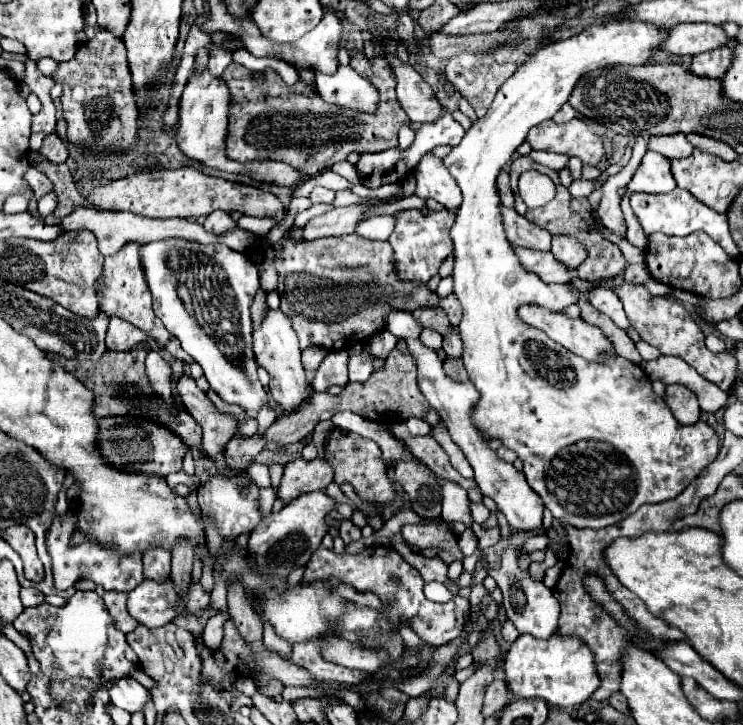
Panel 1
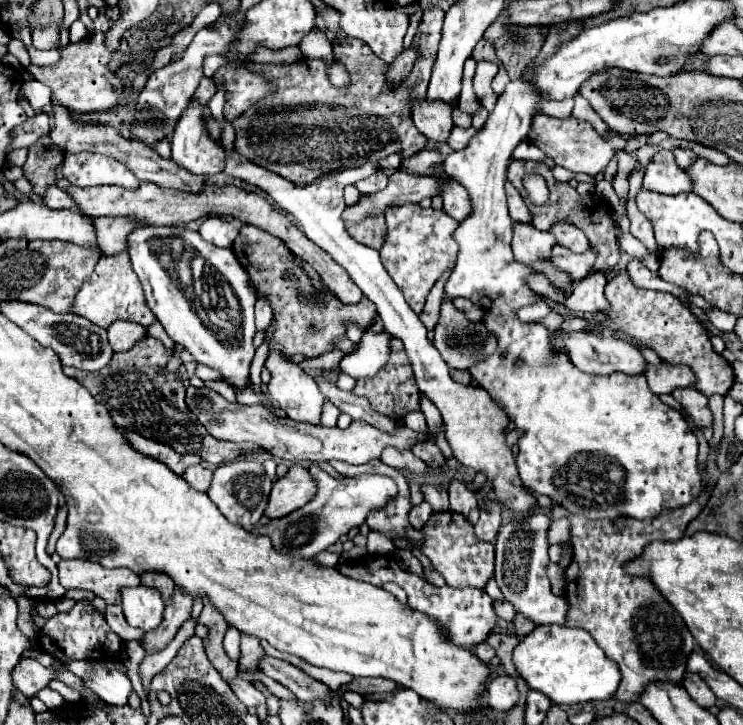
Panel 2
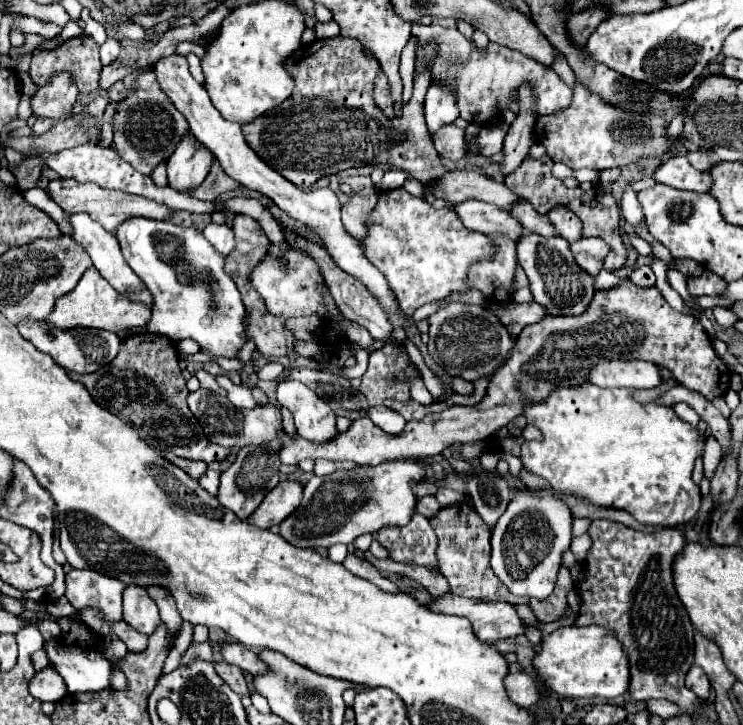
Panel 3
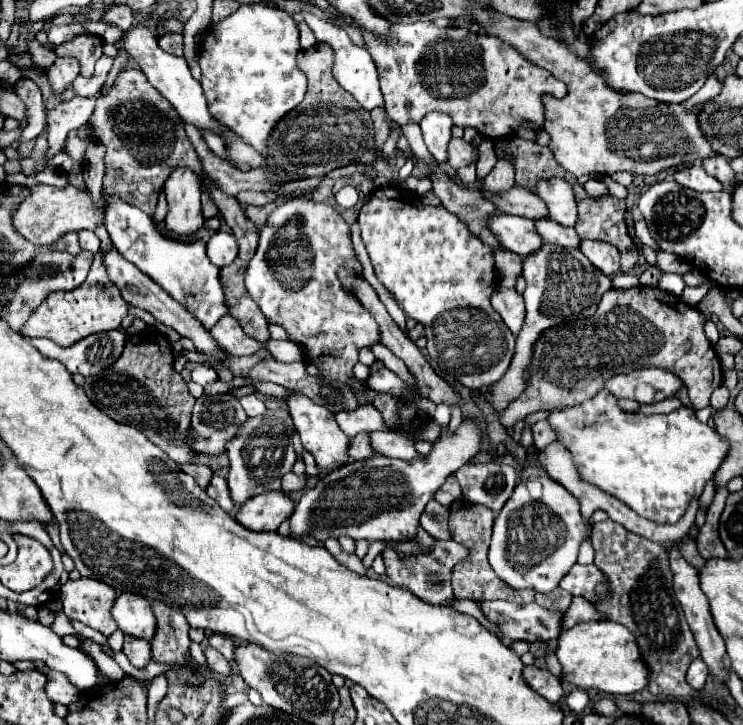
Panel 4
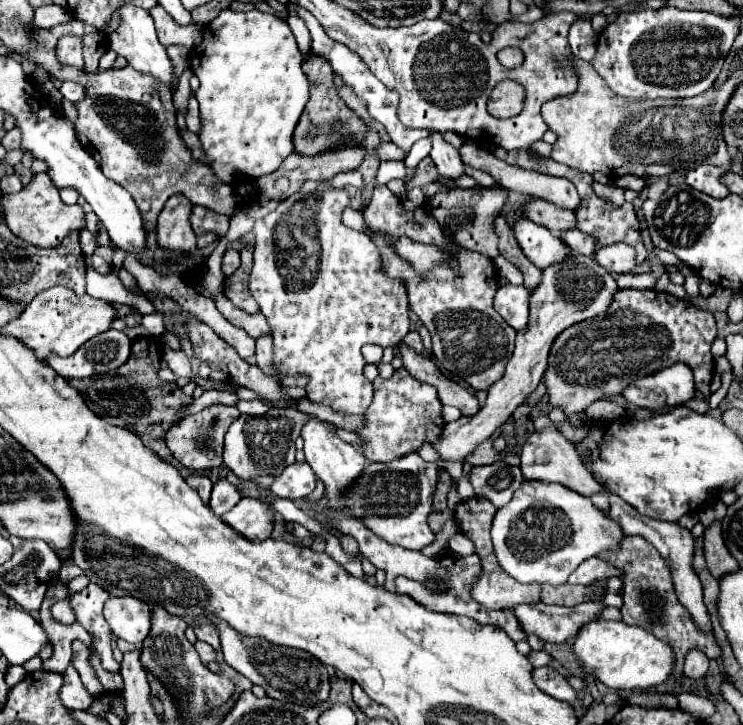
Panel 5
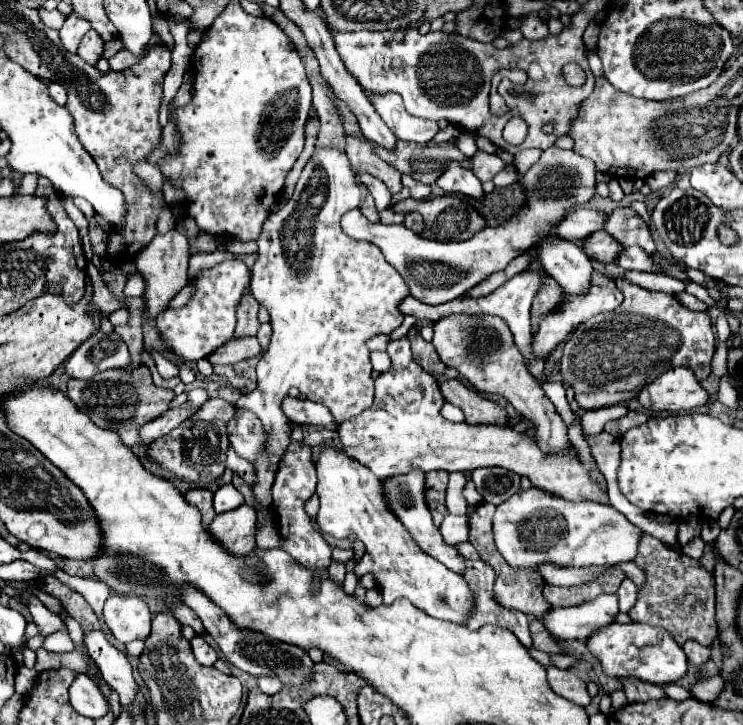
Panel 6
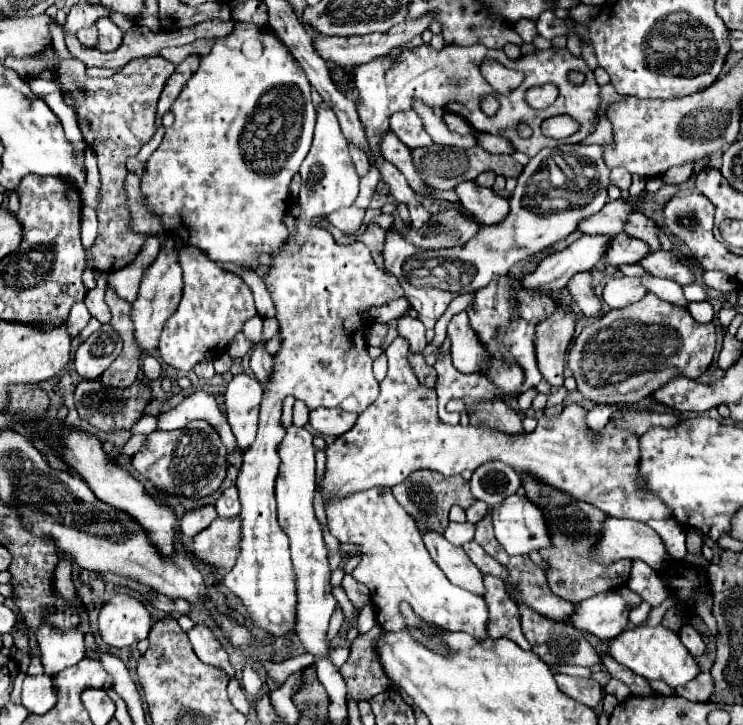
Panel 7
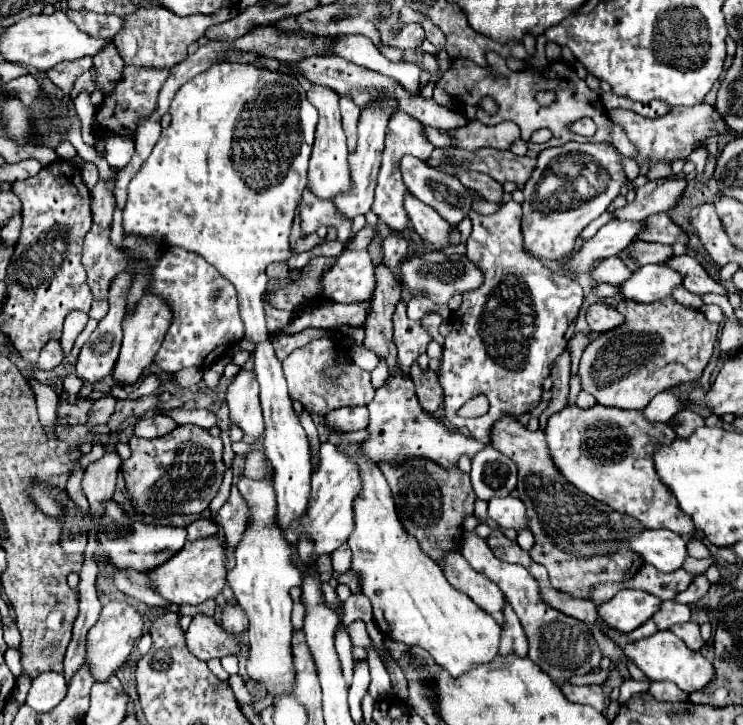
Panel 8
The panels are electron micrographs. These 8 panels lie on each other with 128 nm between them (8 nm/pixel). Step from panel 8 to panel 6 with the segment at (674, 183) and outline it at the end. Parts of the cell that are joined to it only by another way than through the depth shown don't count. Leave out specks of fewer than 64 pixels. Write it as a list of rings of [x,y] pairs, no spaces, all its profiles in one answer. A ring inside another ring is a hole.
[[[578,208],[576,212],[568,214],[556,228],[554,232],[558,236],[562,236],[564,240],[570,242],[580,242],[586,240],[588,236],[592,236],[598,230],[604,230],[604,224],[608,220],[606,212],[598,212],[598,210],[588,210],[588,208]]]

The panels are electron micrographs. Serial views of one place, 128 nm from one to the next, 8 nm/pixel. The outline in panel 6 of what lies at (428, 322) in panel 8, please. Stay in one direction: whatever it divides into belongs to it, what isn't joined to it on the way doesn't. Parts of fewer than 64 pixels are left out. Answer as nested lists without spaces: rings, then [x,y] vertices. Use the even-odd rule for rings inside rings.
[[[556,146],[544,150],[542,156],[540,156],[540,160],[538,160],[536,164],[532,164],[532,168],[530,168],[530,170],[522,176],[522,180],[520,180],[522,186],[524,186],[524,192],[526,192],[526,200],[524,200],[522,208],[520,208],[510,220],[506,220],[504,224],[500,224],[500,226],[496,226],[496,228],[486,226],[486,228],[482,228],[478,234],[474,234],[470,240],[464,240],[464,242],[424,240],[424,238],[420,238],[418,234],[414,234],[412,230],[408,230],[404,224],[372,224],[372,222],[368,222],[368,220],[364,218],[364,214],[360,212],[360,208],[350,210],[350,212],[346,212],[346,214],[342,216],[342,230],[344,230],[350,238],[354,238],[354,240],[368,240],[368,242],[374,242],[374,244],[382,250],[382,254],[384,254],[384,258],[388,260],[388,264],[392,264],[392,266],[400,272],[400,276],[404,276],[404,282],[408,284],[410,296],[414,296],[416,300],[420,300],[420,302],[424,302],[424,304],[436,306],[436,304],[444,304],[444,302],[450,302],[450,300],[462,296],[466,290],[470,290],[472,286],[480,284],[480,282],[486,280],[490,274],[504,270],[504,268],[506,268],[514,258],[518,258],[520,254],[530,252],[532,248],[536,248],[536,244],[538,244],[542,238],[546,238],[546,236],[552,234],[552,228],[558,224],[558,220],[562,220],[562,218],[568,214],[568,210],[574,208],[572,204],[578,206],[578,204],[586,204],[586,202],[592,200],[592,196],[596,194],[596,172],[598,172],[598,170],[596,170],[596,164],[592,164],[592,160],[588,160],[588,158],[584,158],[584,156],[578,156],[574,150],[560,150],[560,148],[556,148]],[[554,168],[564,168],[564,170],[570,174],[570,178],[572,178],[572,194],[570,194],[570,196],[562,196],[562,194],[556,194],[556,192],[554,192],[554,194],[544,194],[544,192],[548,192],[548,190],[544,190],[544,188],[540,186],[540,178],[542,178],[542,174],[544,174],[546,170],[554,170]]]

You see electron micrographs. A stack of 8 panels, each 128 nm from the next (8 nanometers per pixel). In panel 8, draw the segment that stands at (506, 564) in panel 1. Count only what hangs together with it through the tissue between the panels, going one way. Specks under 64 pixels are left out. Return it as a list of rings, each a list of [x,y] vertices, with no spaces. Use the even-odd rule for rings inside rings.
[[[496,498],[488,502],[488,516],[500,526],[500,528],[514,528],[522,530],[528,528],[528,516],[526,508],[518,498]],[[644,530],[630,538],[630,546],[660,572],[680,570],[688,556],[684,538],[670,530]]]

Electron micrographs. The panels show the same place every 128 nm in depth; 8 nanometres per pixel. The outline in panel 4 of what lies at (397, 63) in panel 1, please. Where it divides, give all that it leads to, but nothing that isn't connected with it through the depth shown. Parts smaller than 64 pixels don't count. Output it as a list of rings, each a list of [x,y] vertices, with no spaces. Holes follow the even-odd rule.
[[[452,138],[450,140],[450,146],[448,146],[448,164],[452,168],[476,164],[476,162],[478,162],[478,148],[474,148],[472,144],[468,144],[462,138]]]

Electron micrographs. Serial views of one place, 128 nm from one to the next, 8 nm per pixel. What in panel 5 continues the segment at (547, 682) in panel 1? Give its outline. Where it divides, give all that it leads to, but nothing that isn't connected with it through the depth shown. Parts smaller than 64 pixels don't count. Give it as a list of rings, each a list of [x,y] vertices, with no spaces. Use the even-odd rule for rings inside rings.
[[[600,618],[594,620],[592,624],[586,624],[578,632],[574,640],[574,654],[582,660],[586,674],[592,674],[602,684],[620,690],[654,688],[670,678],[672,664],[676,662],[672,646],[668,642],[662,642],[650,632],[640,630],[636,626]]]

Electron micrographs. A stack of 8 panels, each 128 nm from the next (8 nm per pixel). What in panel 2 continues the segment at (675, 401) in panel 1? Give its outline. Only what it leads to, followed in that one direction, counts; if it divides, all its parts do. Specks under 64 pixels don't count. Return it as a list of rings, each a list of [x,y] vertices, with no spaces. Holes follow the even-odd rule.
[[[688,386],[688,388],[676,388],[672,396],[684,406],[684,410],[700,428],[712,426],[712,412],[708,408],[708,398],[702,392]]]

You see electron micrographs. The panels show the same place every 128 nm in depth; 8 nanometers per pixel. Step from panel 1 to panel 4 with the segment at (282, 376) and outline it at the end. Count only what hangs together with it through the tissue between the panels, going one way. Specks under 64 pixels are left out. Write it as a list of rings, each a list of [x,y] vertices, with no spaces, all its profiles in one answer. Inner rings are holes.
[[[292,392],[290,400],[288,400],[288,410],[290,410],[294,426],[300,434],[304,450],[308,450],[316,458],[318,468],[334,470],[334,468],[340,468],[340,466],[348,464],[348,460],[350,460],[350,456],[348,456],[350,438],[338,428],[338,424],[334,420],[334,414],[328,408],[314,404],[310,398],[302,396],[300,392]]]

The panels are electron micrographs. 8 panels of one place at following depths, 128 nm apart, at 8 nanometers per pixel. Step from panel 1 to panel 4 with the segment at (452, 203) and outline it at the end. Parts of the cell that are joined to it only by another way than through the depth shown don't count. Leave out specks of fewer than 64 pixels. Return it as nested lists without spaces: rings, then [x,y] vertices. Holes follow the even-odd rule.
[[[498,214],[490,220],[490,230],[506,250],[522,258],[540,250],[540,244],[544,242],[534,228],[534,220],[522,216]]]

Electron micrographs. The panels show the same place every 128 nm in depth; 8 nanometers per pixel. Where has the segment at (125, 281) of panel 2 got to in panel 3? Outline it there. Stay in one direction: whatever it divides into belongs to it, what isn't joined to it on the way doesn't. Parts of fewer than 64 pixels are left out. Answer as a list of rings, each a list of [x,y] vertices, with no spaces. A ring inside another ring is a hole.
[[[88,268],[84,272],[84,276],[80,278],[78,286],[60,296],[60,300],[56,300],[54,310],[50,312],[50,316],[46,318],[46,324],[52,330],[72,330],[72,328],[96,328],[96,330],[110,330],[110,332],[120,332],[120,330],[130,330],[136,326],[144,326],[150,318],[150,308],[140,304],[140,302],[132,302],[126,300],[124,296],[120,296],[102,276],[100,272],[96,272],[96,268]]]

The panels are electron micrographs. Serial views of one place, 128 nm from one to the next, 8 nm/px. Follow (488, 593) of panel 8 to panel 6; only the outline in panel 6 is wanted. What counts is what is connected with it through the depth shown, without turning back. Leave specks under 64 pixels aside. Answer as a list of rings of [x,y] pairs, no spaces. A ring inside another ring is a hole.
[[[414,470],[410,474],[406,474],[406,476],[390,478],[390,480],[384,482],[384,488],[386,488],[386,498],[388,498],[390,506],[392,506],[392,512],[410,530],[412,538],[420,544],[420,548],[424,548],[426,554],[430,554],[432,558],[436,558],[438,562],[442,562],[448,570],[452,570],[456,574],[464,574],[464,570],[466,570],[464,556],[460,556],[454,546],[450,546],[450,544],[444,542],[444,538],[442,538],[440,530],[434,526],[432,516],[428,512],[428,506],[424,502],[424,472]]]

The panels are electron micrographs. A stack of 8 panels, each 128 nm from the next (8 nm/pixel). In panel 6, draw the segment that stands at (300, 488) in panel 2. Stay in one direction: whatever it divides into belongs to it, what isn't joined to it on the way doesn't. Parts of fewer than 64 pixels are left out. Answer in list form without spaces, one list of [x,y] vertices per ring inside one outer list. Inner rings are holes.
[[[250,506],[218,514],[208,526],[208,534],[232,556],[248,556],[256,548],[256,512]]]

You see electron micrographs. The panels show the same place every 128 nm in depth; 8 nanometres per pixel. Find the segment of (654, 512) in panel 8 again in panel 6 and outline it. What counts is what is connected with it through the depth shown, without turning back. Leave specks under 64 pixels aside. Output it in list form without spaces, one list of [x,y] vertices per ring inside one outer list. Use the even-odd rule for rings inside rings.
[[[408,338],[390,340],[390,370],[376,378],[376,398],[360,416],[342,422],[338,428],[340,448],[352,460],[370,468],[380,480],[402,476],[412,470],[432,472],[472,472],[480,466],[500,466],[526,476],[532,486],[552,492],[568,500],[592,500],[608,504],[608,492],[590,478],[590,470],[578,458],[578,450],[568,446],[564,456],[544,456],[534,436],[516,432],[514,428],[494,424],[454,424],[440,416],[444,396],[434,376],[424,372],[412,358]]]

